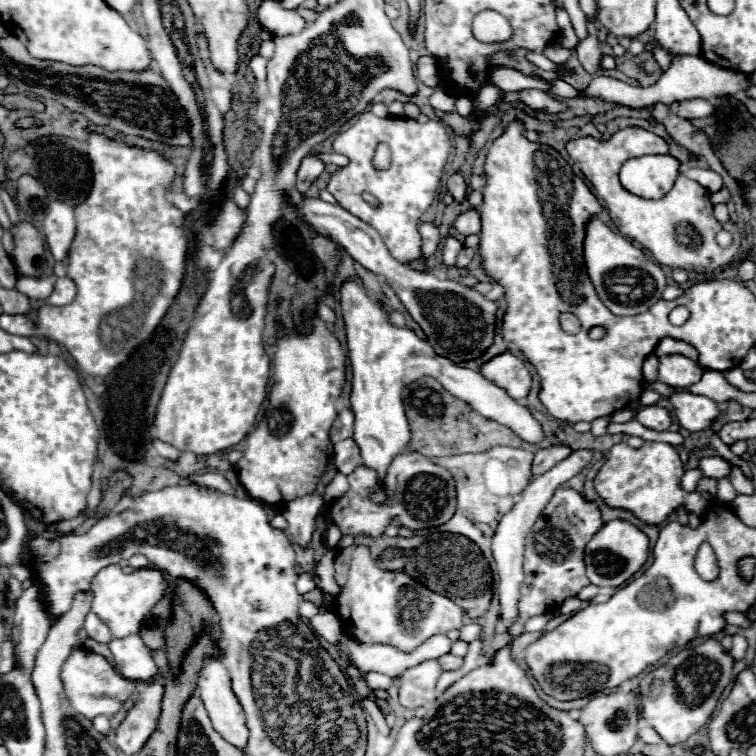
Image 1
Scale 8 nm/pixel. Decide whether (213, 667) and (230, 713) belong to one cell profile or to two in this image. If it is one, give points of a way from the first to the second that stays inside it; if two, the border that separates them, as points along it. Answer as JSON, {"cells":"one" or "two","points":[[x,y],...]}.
{"cells":"one","points":[[221,690]]}

